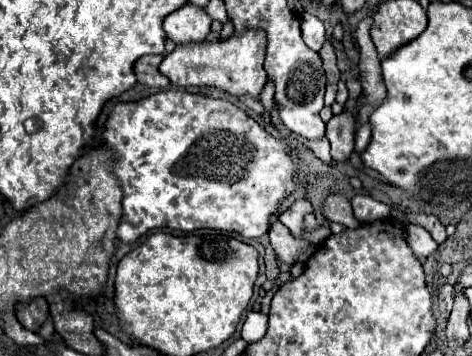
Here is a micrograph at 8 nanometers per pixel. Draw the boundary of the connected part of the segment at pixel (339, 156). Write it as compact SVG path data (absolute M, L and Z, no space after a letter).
M342 112L332 116L326 124L326 138L330 140L330 154L334 162L346 162L354 150L354 116Z

